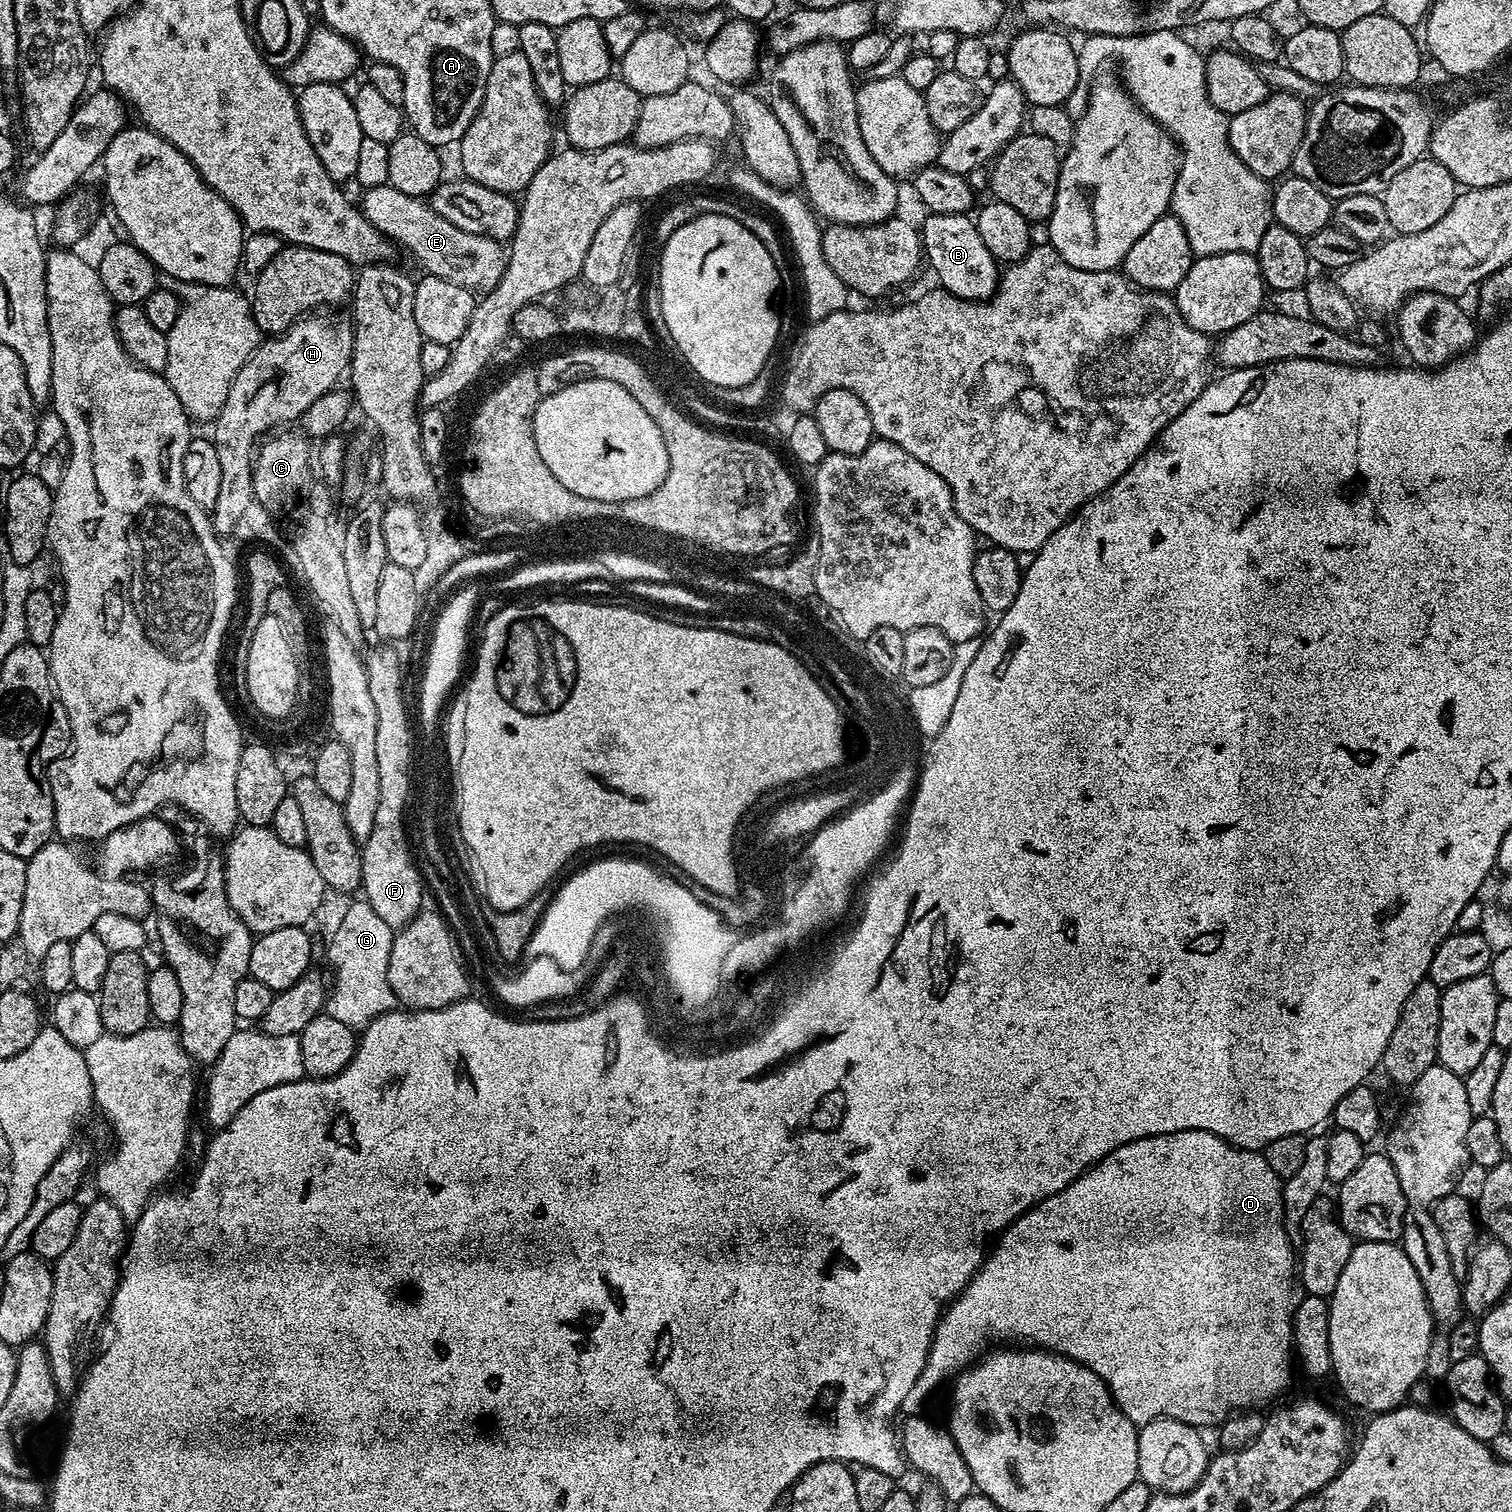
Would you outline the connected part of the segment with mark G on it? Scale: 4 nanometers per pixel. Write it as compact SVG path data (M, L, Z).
M360 898L351 901L342 923L328 939L328 960L334 972L325 1000L325 1015L343 1022L354 1030L366 1028L374 1018L393 1011L398 1004L390 990L389 962L393 948L394 929Z

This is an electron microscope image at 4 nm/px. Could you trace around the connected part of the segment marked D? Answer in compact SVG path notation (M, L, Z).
M1182 1130L1174 1134L1138 1138L1126 1146L1118 1146L1118 1150L1114 1150L1110 1154L1103 1156L1098 1163L1084 1171L1074 1182L1070 1182L1066 1186L1066 1190L1062 1190L1058 1194L1046 1198L1041 1204L1036 1205L1035 1208L1030 1209L1028 1212L1023 1212L1013 1224L1009 1224L1003 1232L999 1233L995 1244L996 1249L994 1249L993 1252L991 1249L991 1251L985 1255L984 1263L981 1264L980 1269L972 1275L971 1282L957 1294L955 1300L951 1301L951 1303L945 1307L940 1320L936 1324L936 1333L932 1336L932 1345L928 1351L926 1366L922 1370L922 1374L918 1378L914 1390L908 1395L907 1403L909 1405L922 1403L943 1380L945 1380L945 1382L951 1381L957 1373L969 1367L969 1365L989 1347L988 1340L992 1339L1000 1340L996 1342L1019 1342L1024 1346L1035 1346L1049 1352L1058 1352L1061 1356L1069 1356L1074 1362L1078 1362L1082 1366L1094 1370L1094 1374L1098 1374L1098 1378L1102 1378L1102 1382L1108 1384L1108 1389L1112 1391L1112 1396L1116 1399L1116 1406L1122 1410L1122 1414L1126 1414L1126 1418L1130 1418L1130 1422L1137 1426L1146 1424L1156 1417L1178 1419L1183 1423L1193 1424L1195 1426L1203 1426L1202 1424L1213 1424L1213 1426L1216 1426L1227 1420L1229 1416L1239 1413L1241 1410L1248 1410L1256 1406L1252 1404L1264 1404L1267 1400L1274 1399L1279 1392L1287 1390L1288 1383L1292 1380L1292 1368L1294 1372L1292 1311L1296 1309L1297 1302L1297 1297L1295 1295L1292 1296L1292 1284L1294 1288L1294 1281L1298 1276L1298 1256L1294 1251L1293 1241L1290 1239L1282 1223L1281 1177L1276 1176L1274 1170L1270 1170L1266 1158L1259 1151L1246 1148L1235 1148L1234 1145L1229 1144L1228 1141L1223 1140L1220 1136L1210 1134L1206 1130Z

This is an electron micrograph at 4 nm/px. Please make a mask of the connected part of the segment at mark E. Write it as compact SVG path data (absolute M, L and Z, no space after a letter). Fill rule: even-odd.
M389 183L365 189L361 195L360 209L367 220L393 243L404 246L420 262L425 273L471 292L489 292L501 280L507 255L499 241L460 230L421 197L404 194Z

